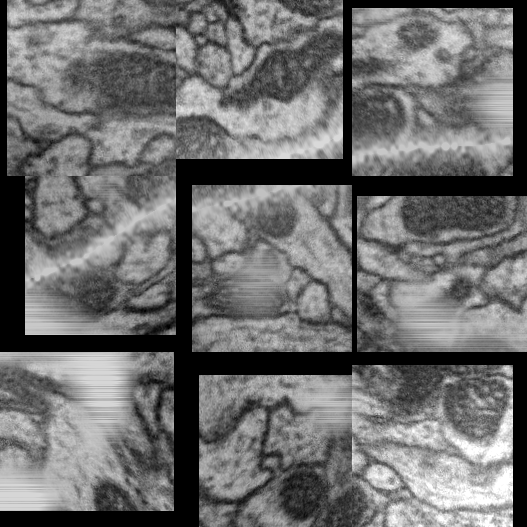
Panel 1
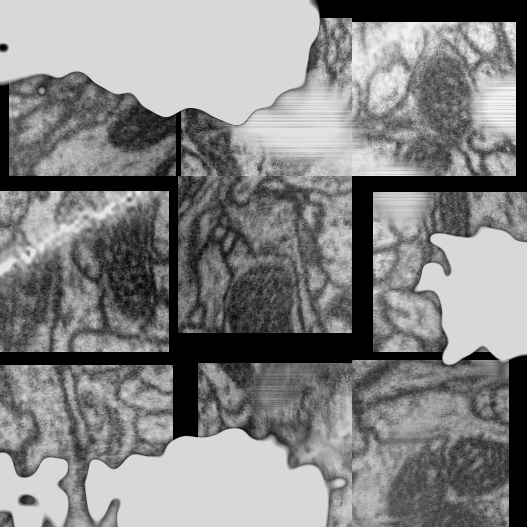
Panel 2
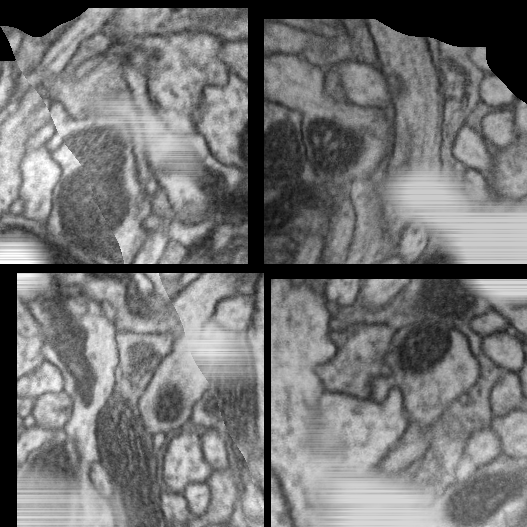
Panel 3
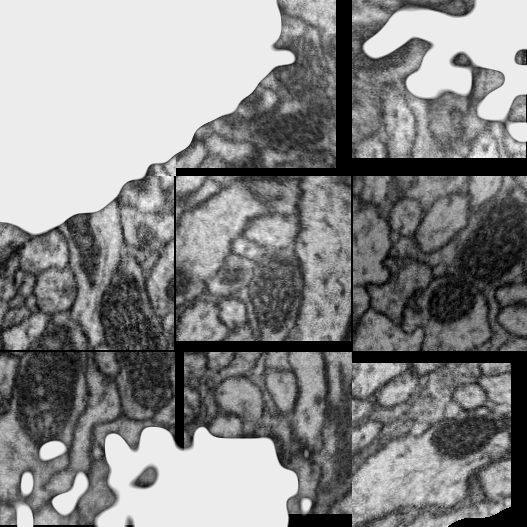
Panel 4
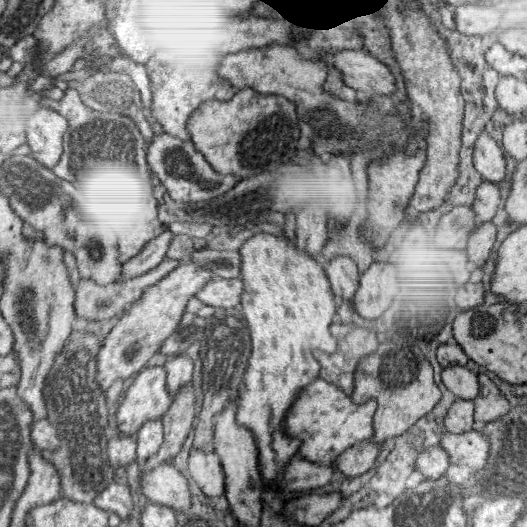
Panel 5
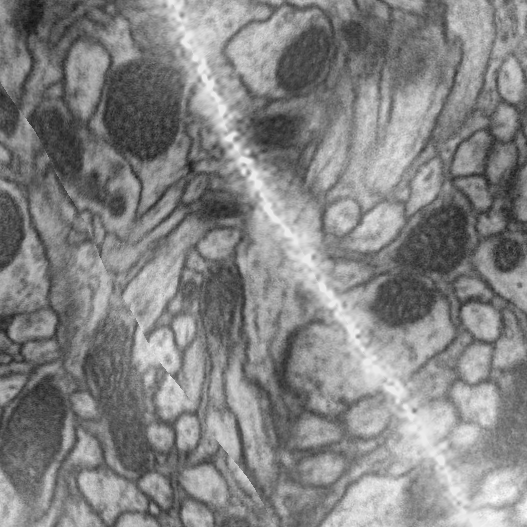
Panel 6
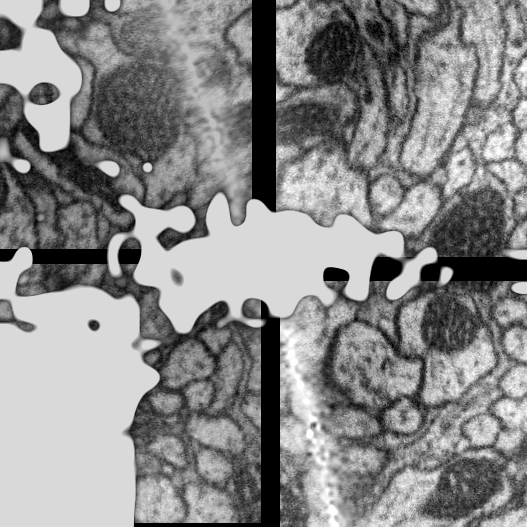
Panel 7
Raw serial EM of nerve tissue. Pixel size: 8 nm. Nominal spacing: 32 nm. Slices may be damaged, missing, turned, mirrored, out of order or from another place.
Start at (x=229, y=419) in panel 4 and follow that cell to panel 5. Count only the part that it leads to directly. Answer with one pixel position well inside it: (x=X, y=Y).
(x=157, y=520)

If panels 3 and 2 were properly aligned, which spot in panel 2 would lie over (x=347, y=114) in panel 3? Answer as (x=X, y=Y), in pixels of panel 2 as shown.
(x=496, y=432)

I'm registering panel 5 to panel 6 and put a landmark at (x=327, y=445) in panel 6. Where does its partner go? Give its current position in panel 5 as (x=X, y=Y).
(x=312, y=489)

